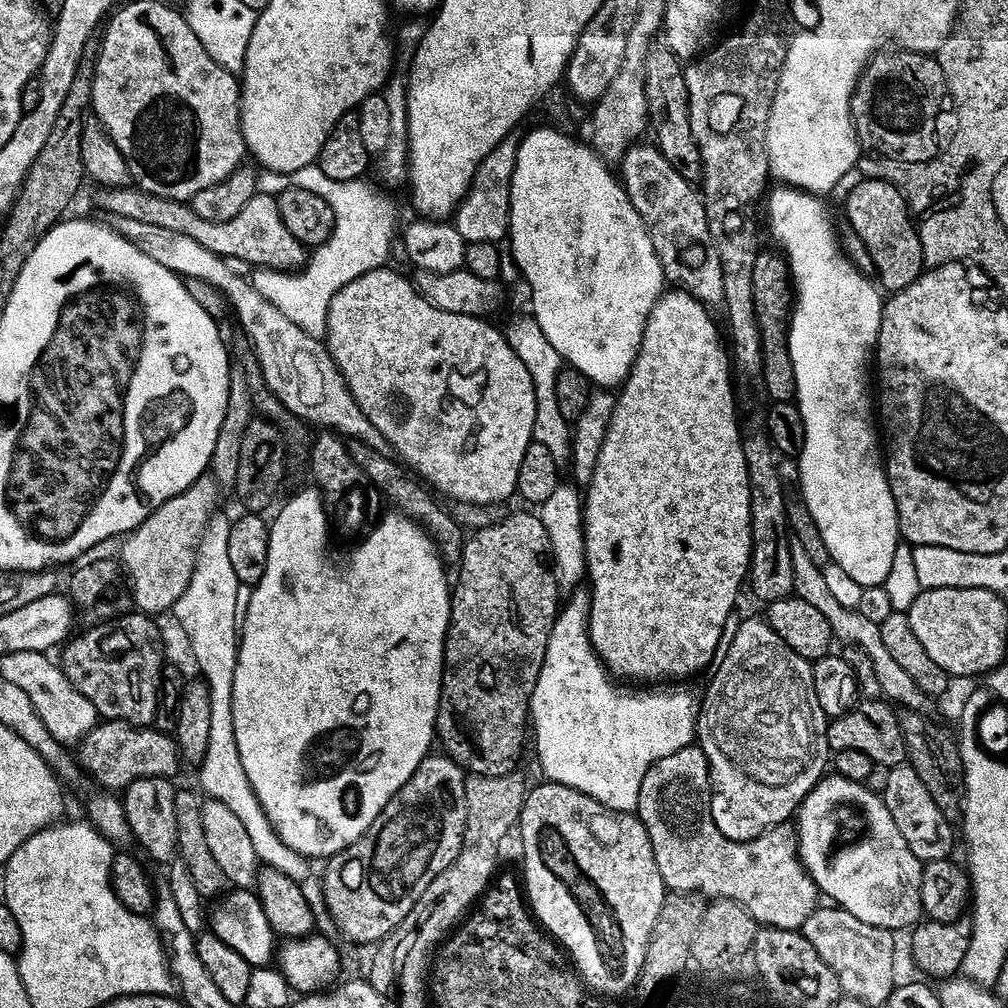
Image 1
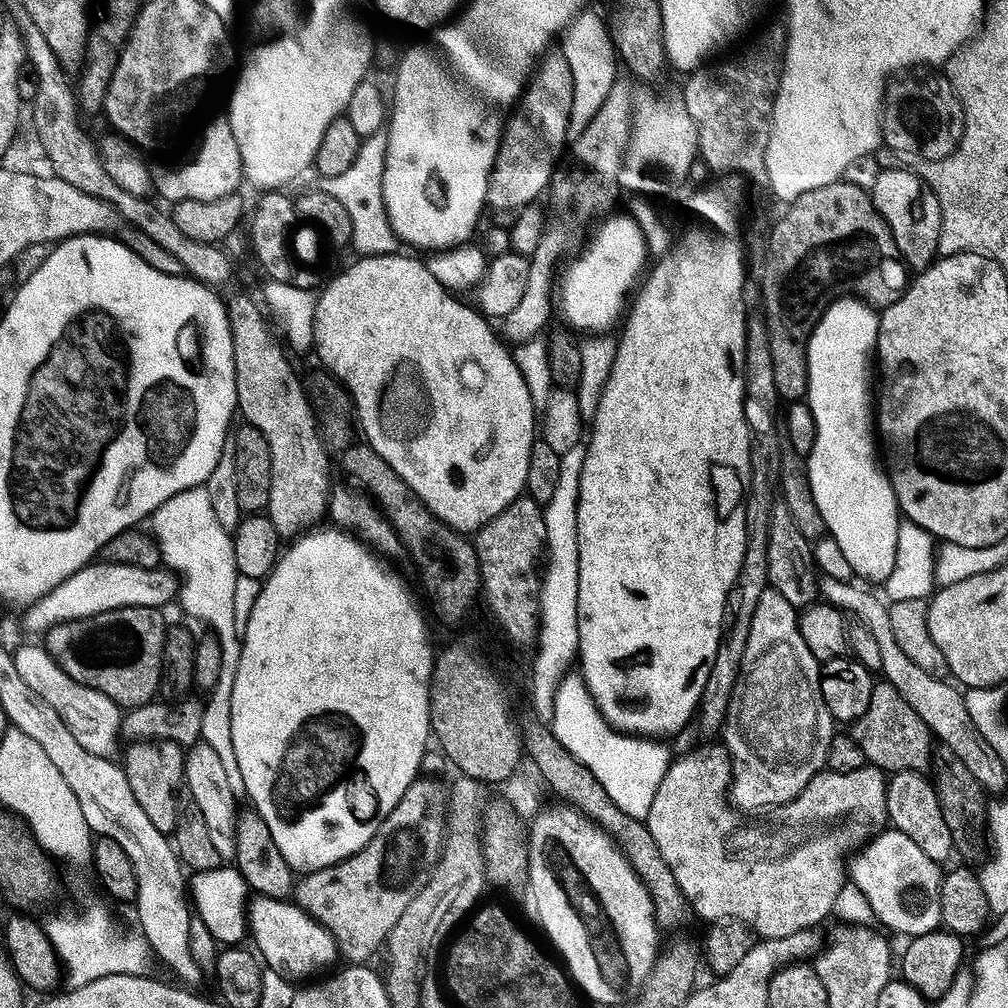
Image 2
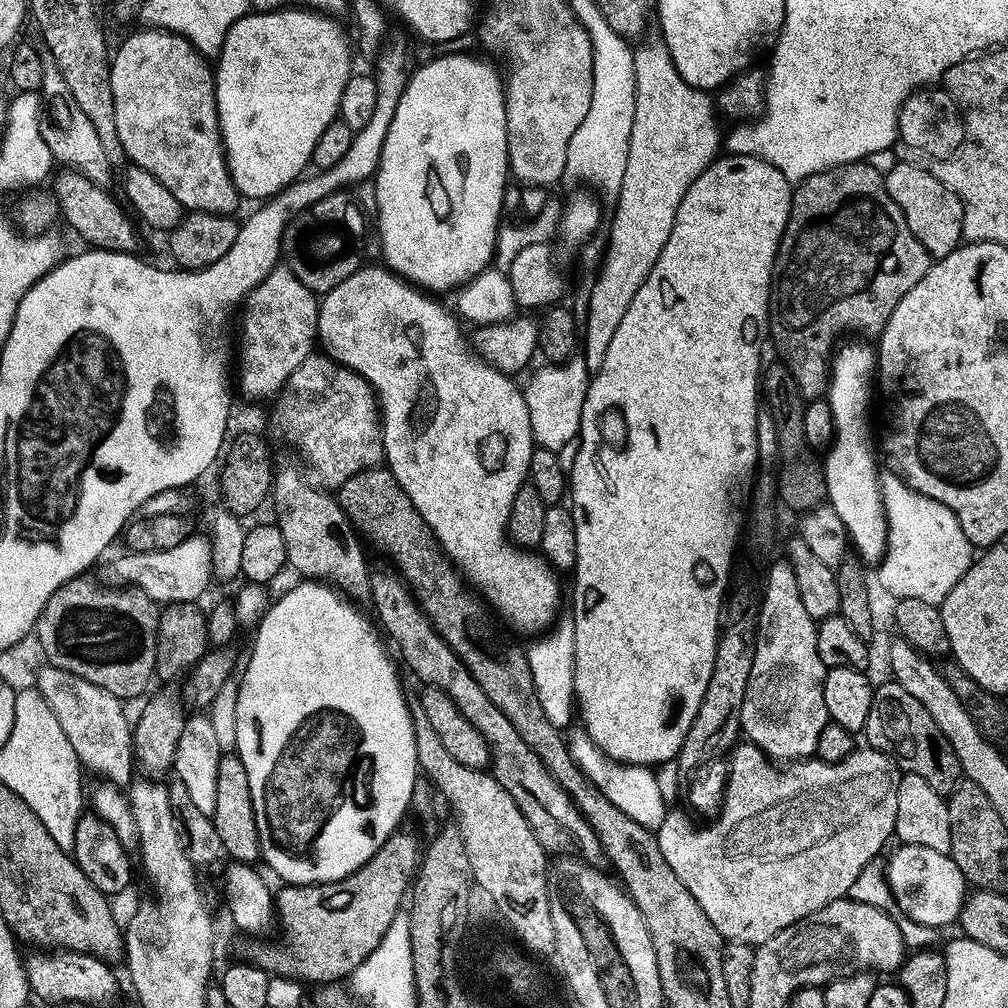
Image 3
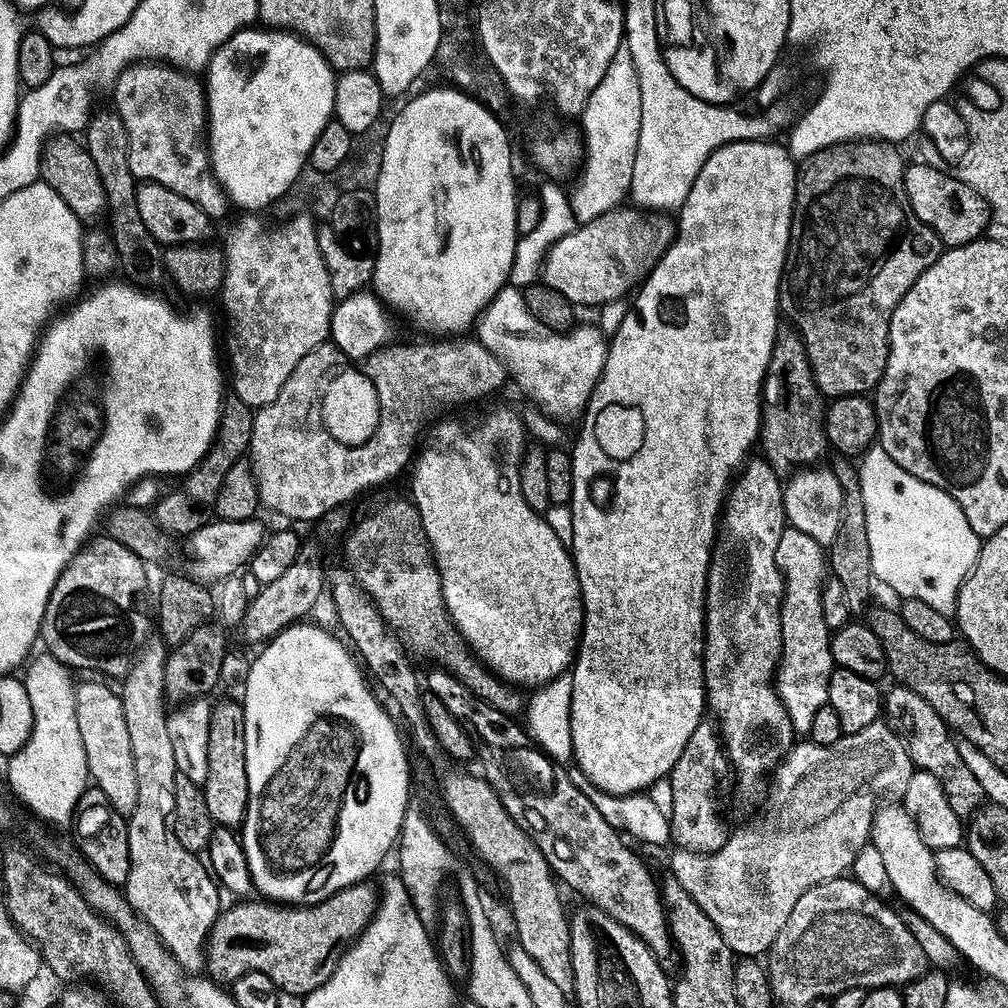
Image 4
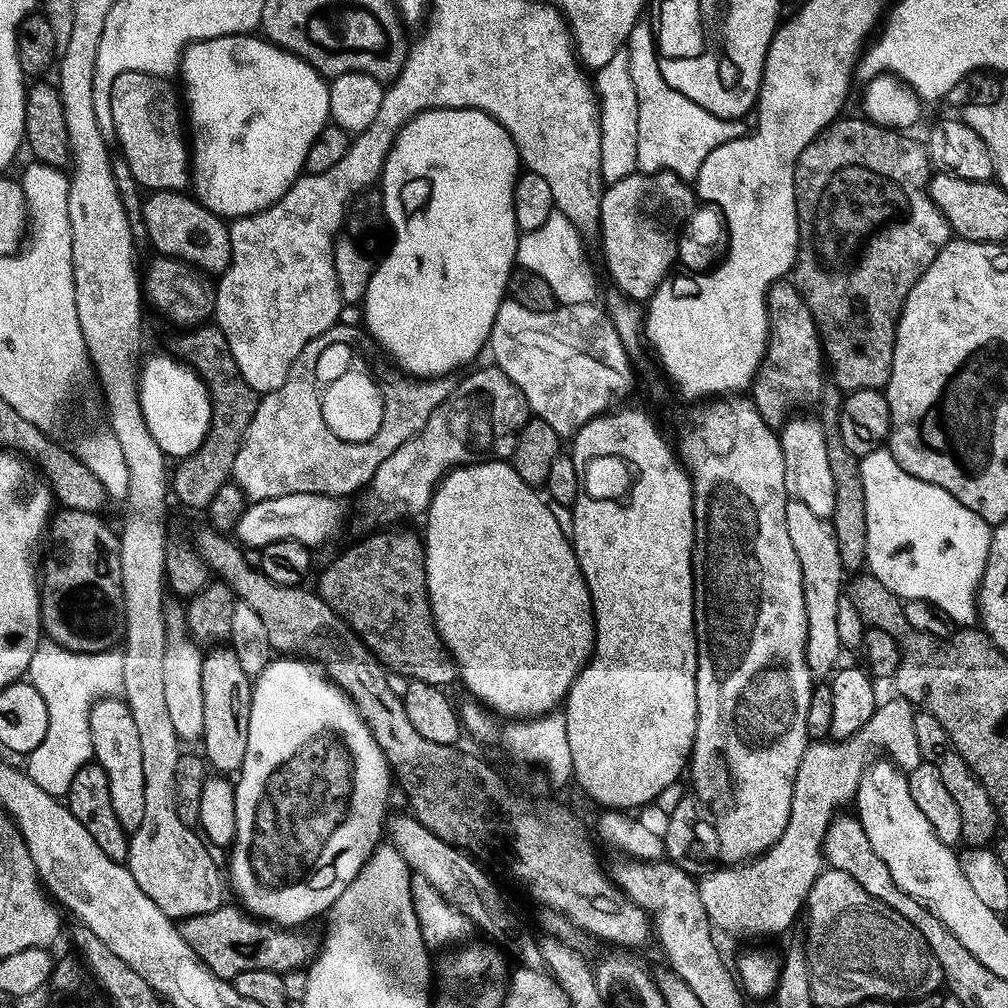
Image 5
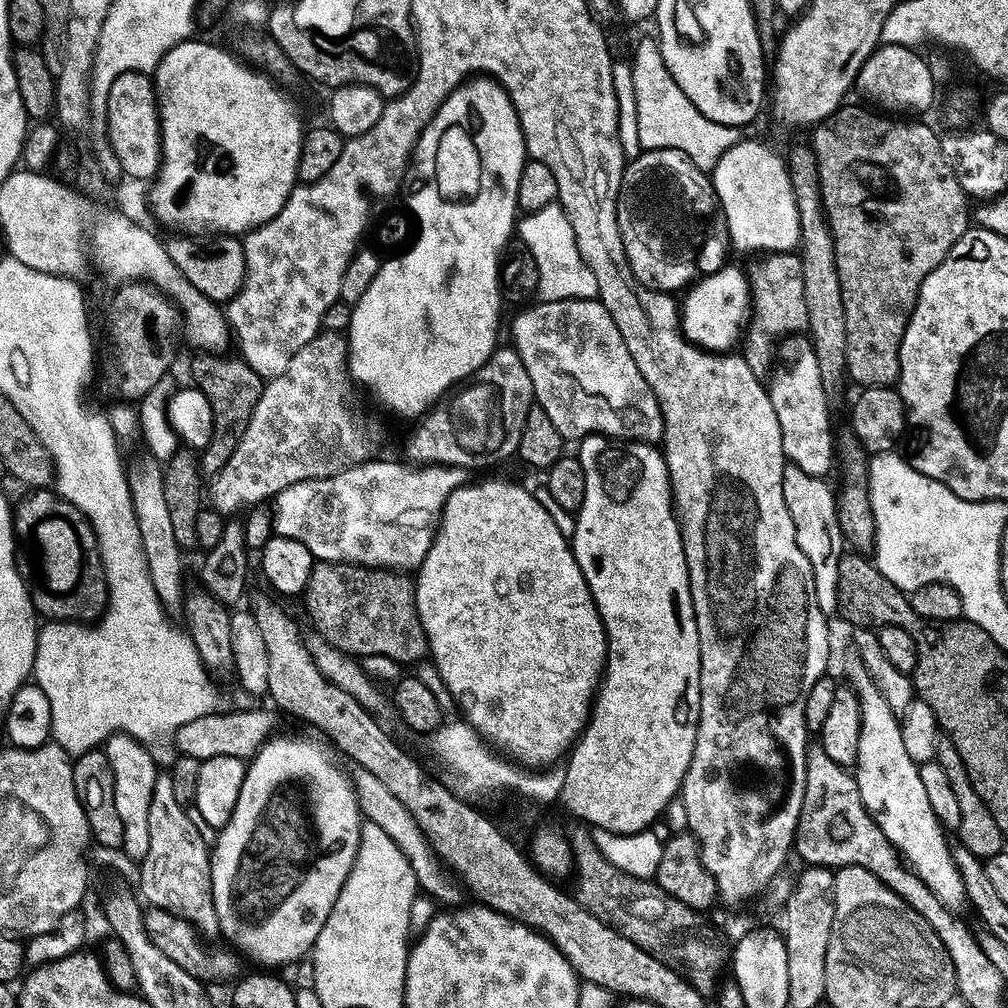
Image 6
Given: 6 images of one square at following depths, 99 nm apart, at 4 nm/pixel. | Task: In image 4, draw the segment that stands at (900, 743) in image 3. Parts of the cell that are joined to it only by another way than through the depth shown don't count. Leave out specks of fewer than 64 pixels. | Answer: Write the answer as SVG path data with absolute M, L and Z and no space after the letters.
M892 686L882 696L882 712L889 725L900 734L906 734L906 747L913 765L919 771L934 774L938 782L942 782L942 790L950 802L950 810L962 818L972 816L974 811L985 803L986 797L982 786L978 786L978 778L970 774L970 766L962 762L959 743L940 715L914 690L903 686Z

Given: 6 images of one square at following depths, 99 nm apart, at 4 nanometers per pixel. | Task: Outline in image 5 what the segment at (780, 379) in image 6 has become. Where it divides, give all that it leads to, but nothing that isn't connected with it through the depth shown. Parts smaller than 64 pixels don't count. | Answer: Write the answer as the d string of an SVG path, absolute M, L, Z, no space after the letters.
M793 415L779 429L784 473L786 474L786 490L791 499L806 502L814 514L825 518L831 517L835 510L834 477L830 474L829 459L826 458L826 440L818 419L811 416Z

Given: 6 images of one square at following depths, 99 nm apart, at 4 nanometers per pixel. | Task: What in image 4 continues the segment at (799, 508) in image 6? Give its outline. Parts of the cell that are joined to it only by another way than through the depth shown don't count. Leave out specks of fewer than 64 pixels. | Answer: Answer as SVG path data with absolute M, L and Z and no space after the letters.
M788 526L785 527L782 538L778 538L776 561L784 575L784 599L780 602L780 662L776 666L774 687L788 712L793 733L807 734L814 722L814 714L818 714L818 710L828 704L828 683L834 669L830 654L832 637L822 614L820 594L826 578L826 548L825 545L814 542L810 534L802 534L802 530Z

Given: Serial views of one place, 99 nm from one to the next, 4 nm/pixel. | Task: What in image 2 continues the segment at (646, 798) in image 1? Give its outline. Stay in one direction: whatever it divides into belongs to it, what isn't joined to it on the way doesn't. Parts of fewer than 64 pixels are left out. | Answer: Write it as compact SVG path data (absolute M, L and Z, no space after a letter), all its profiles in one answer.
M704 743L708 744L685 756L677 755L668 765L662 782L658 782L654 802L650 802L646 821L691 911L707 922L746 924L757 937L766 940L786 938L786 934L820 926L831 914L844 888L844 880L846 884L846 857L888 819L885 773L871 766L850 770L850 774L822 771L790 802L765 811L759 818L745 819L741 828L736 828L736 820L728 816L734 761L723 743Z

